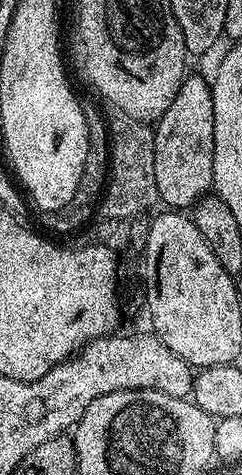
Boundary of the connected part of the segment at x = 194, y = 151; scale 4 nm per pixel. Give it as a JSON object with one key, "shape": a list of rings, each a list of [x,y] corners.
{"shape":[[[194,73],[184,78],[173,105],[154,124],[155,156],[153,173],[157,177],[159,198],[171,209],[194,208],[197,200],[212,190],[213,177],[213,93],[210,82]]]}

